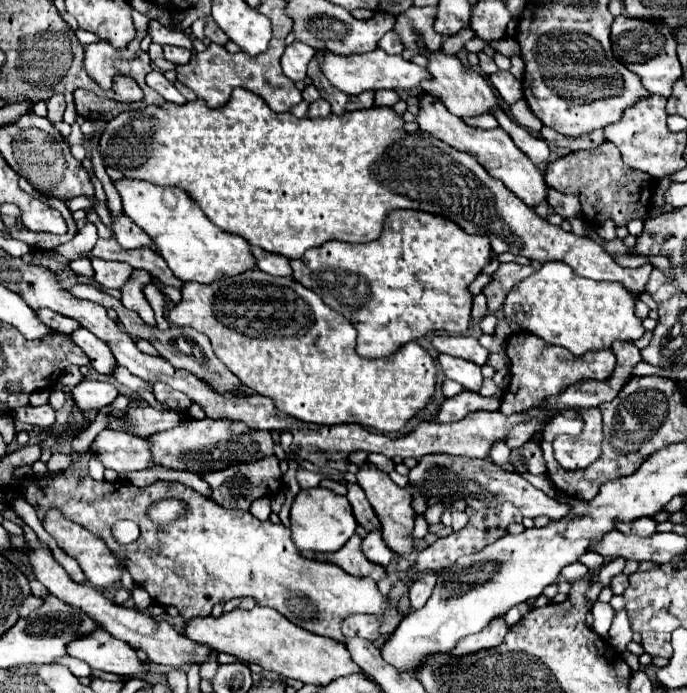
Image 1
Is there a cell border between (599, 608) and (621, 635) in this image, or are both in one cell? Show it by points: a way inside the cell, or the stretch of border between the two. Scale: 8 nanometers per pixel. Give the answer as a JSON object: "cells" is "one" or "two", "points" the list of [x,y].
{"cells":"two","points":[[607,639],[609,630],[611,629],[611,624],[613,623],[613,618],[615,618],[616,613]]}

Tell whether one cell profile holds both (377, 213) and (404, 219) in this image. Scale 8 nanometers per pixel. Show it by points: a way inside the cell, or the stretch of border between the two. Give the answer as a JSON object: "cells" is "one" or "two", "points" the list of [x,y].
{"cells":"two","points":[[351,243],[369,243],[377,240],[384,230],[389,212],[393,210],[418,210],[444,218]]}

